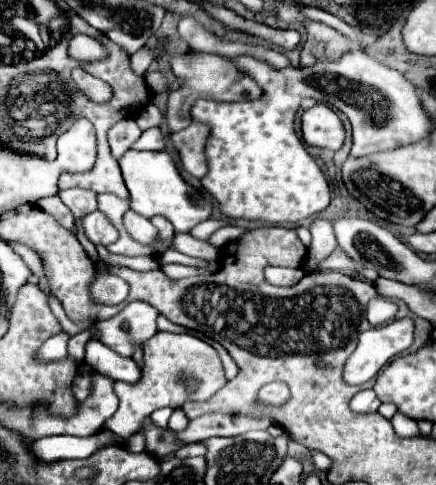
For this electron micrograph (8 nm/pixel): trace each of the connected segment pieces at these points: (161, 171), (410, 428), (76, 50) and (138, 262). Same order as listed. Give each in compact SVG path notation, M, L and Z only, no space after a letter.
M129 150L119 160L119 166L123 172L123 180L127 184L127 190L131 194L131 210L135 210L137 214L147 218L153 218L153 216L167 218L173 224L175 234L191 232L193 226L211 218L213 200L183 180L171 154Z
M397 412L391 422L393 422L393 428L395 428L395 432L397 432L399 436L403 436L403 438L405 438L405 436L409 436L409 438L419 436L419 426L417 426L417 422L415 422L413 418L407 418L405 414Z
M77 34L69 42L69 54L81 62L93 62L99 60L105 54L105 50L97 40L84 34Z
M103 244L97 246L97 252L99 252L99 256L101 256L108 265L121 265L138 271L149 271L159 268L157 259L152 256L117 256L117 258L115 258L115 256L109 256L109 254L107 254L109 250L107 250Z

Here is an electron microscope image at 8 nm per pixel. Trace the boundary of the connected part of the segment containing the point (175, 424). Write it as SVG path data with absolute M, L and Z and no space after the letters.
M177 408L173 414L171 414L171 418L169 418L169 428L171 430L175 430L175 432L181 432L181 430L185 430L187 428L187 424L189 424L189 420L187 420L187 416Z

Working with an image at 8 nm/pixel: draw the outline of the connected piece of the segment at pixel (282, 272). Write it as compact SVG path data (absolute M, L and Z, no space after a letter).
M269 268L269 282L277 286L295 286L305 276L305 270L289 270L289 268Z

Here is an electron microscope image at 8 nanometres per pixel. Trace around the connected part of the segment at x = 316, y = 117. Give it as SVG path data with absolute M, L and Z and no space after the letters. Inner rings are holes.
M317 104L303 112L303 140L309 146L339 150L345 142L345 128L327 104Z

